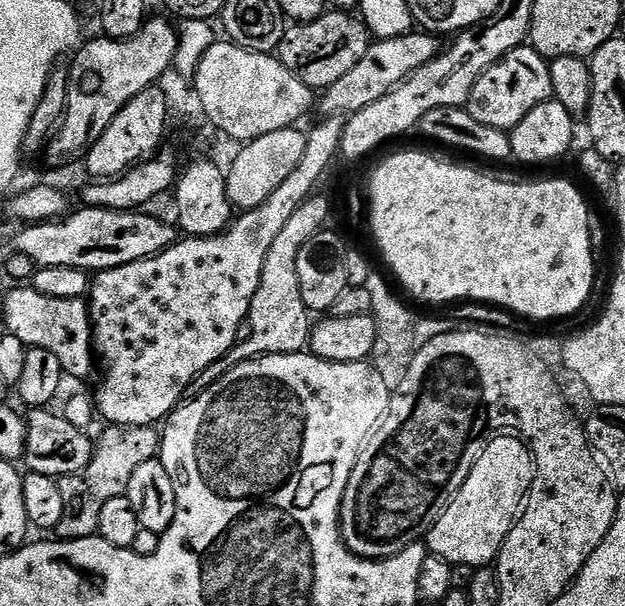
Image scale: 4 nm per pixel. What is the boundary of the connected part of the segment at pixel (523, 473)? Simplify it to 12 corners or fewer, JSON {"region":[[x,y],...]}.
{"region":[[514,433],[477,452],[424,542],[476,569],[518,521],[534,459]]}

